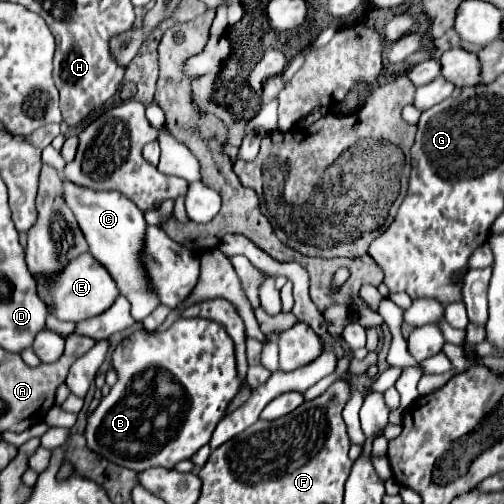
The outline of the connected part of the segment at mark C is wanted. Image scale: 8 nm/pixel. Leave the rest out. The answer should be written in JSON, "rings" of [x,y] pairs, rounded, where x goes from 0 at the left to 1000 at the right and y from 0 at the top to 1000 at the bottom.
{"rings":[[[123,353],[123,393],[127,393],[127,405],[151,429],[151,440],[179,488],[179,504],[214,532],[238,579],[262,603],[262,631],[270,639],[282,639],[317,603],[310,587],[298,583],[302,575],[294,571],[294,552],[286,548],[286,532],[278,520],[282,472],[290,456],[286,425],[262,397],[254,397],[230,377],[179,377],[179,373],[143,365],[131,353]]]}

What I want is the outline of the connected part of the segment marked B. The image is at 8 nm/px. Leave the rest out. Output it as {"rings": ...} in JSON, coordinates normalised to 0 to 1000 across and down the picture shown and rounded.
{"rings":[[[353,631],[317,663],[290,655],[266,659],[226,694],[222,714],[238,750],[218,782],[202,790],[194,810],[175,821],[167,865],[183,897],[270,937],[302,925],[345,929],[349,917],[389,901],[413,881],[429,841],[444,829],[460,786],[468,786],[476,770],[460,671],[437,643],[405,631]]]}

